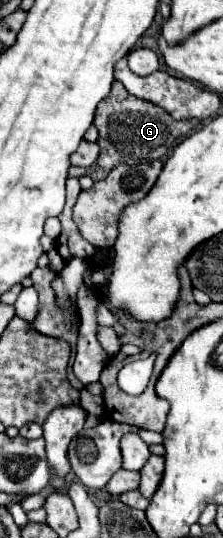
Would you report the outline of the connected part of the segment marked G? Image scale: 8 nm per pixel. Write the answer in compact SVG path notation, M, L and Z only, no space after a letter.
M115 80L111 86L111 94L103 98L103 102L99 102L93 124L99 130L99 160L91 168L69 168L69 176L79 178L87 174L93 180L103 180L111 172L111 168L121 162L135 164L167 158L171 150L199 126L199 120L173 120L167 110L147 100L139 100L137 96L129 94L121 82Z

